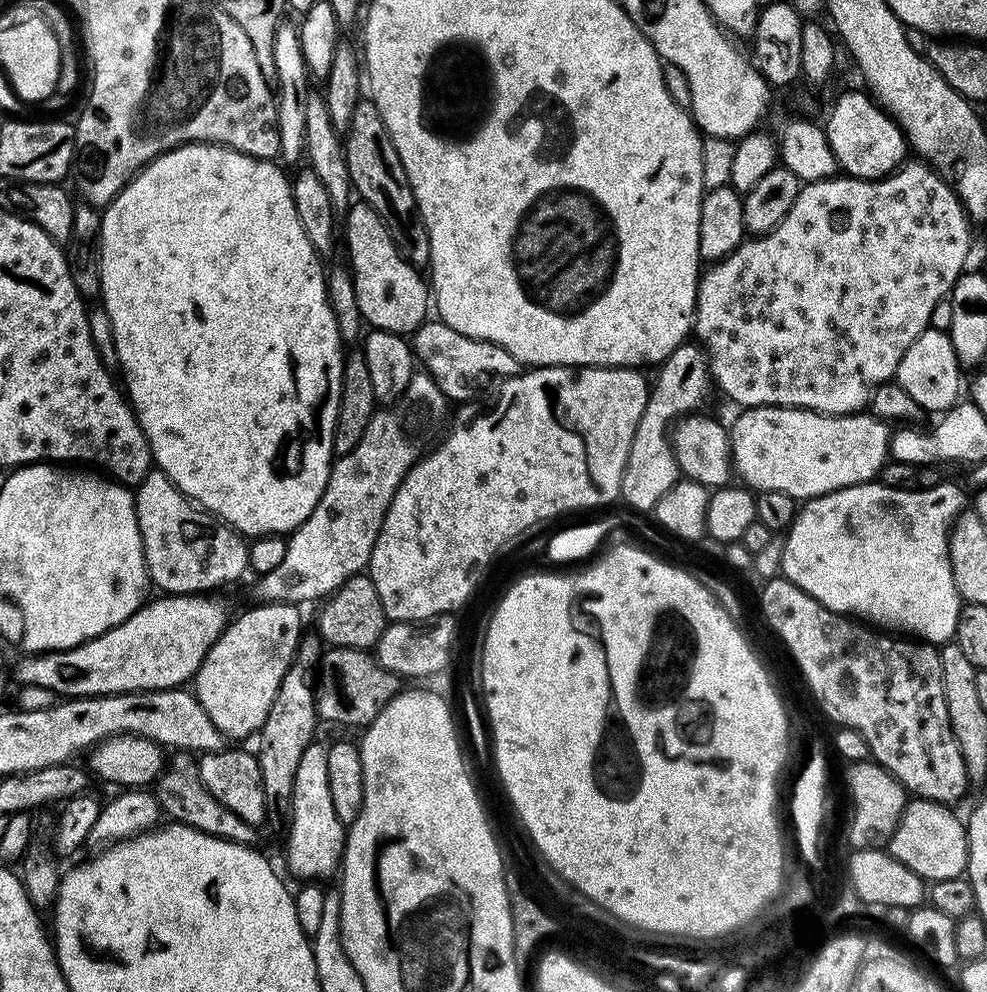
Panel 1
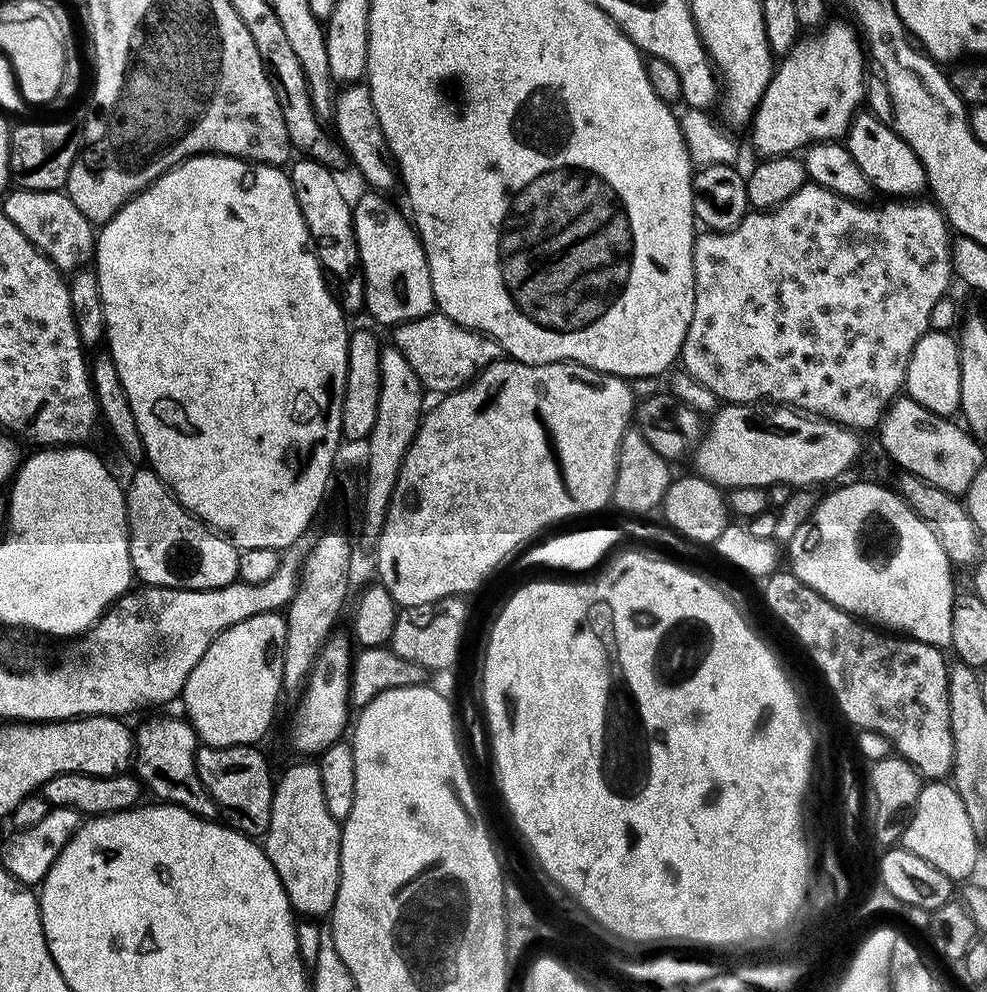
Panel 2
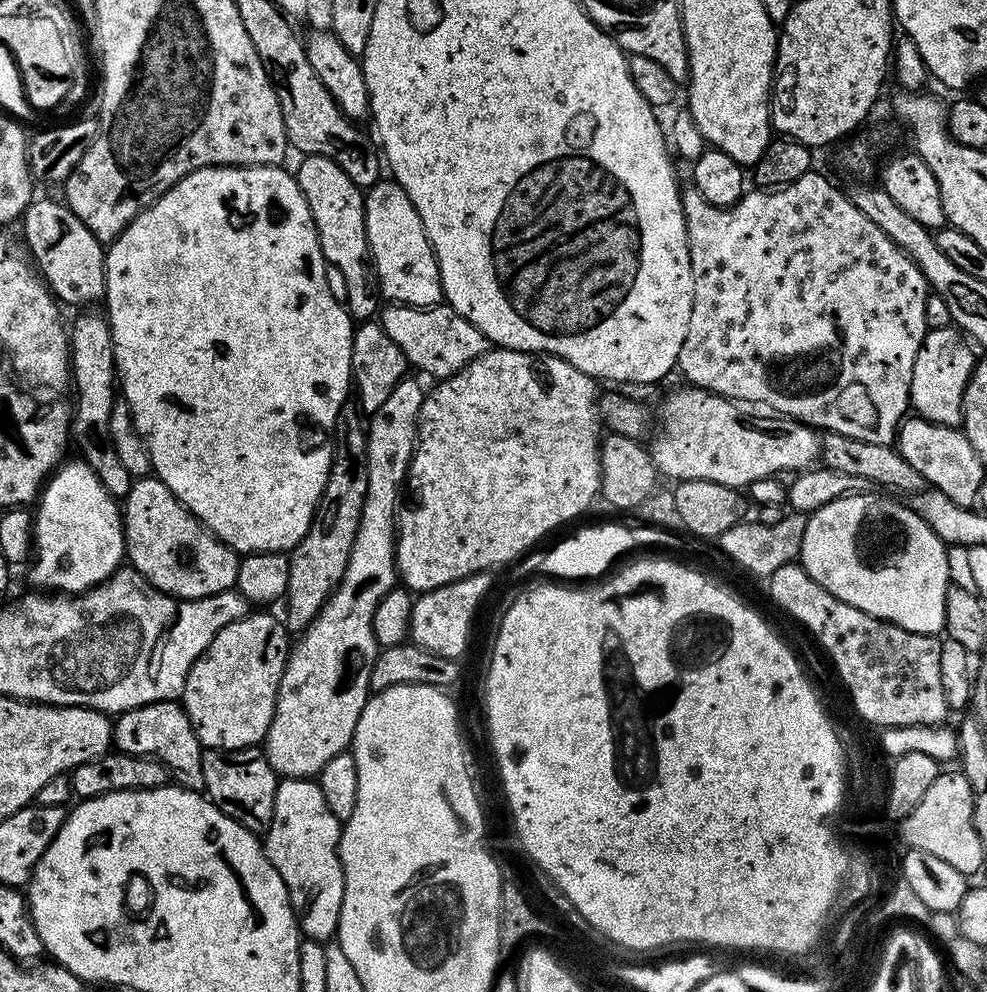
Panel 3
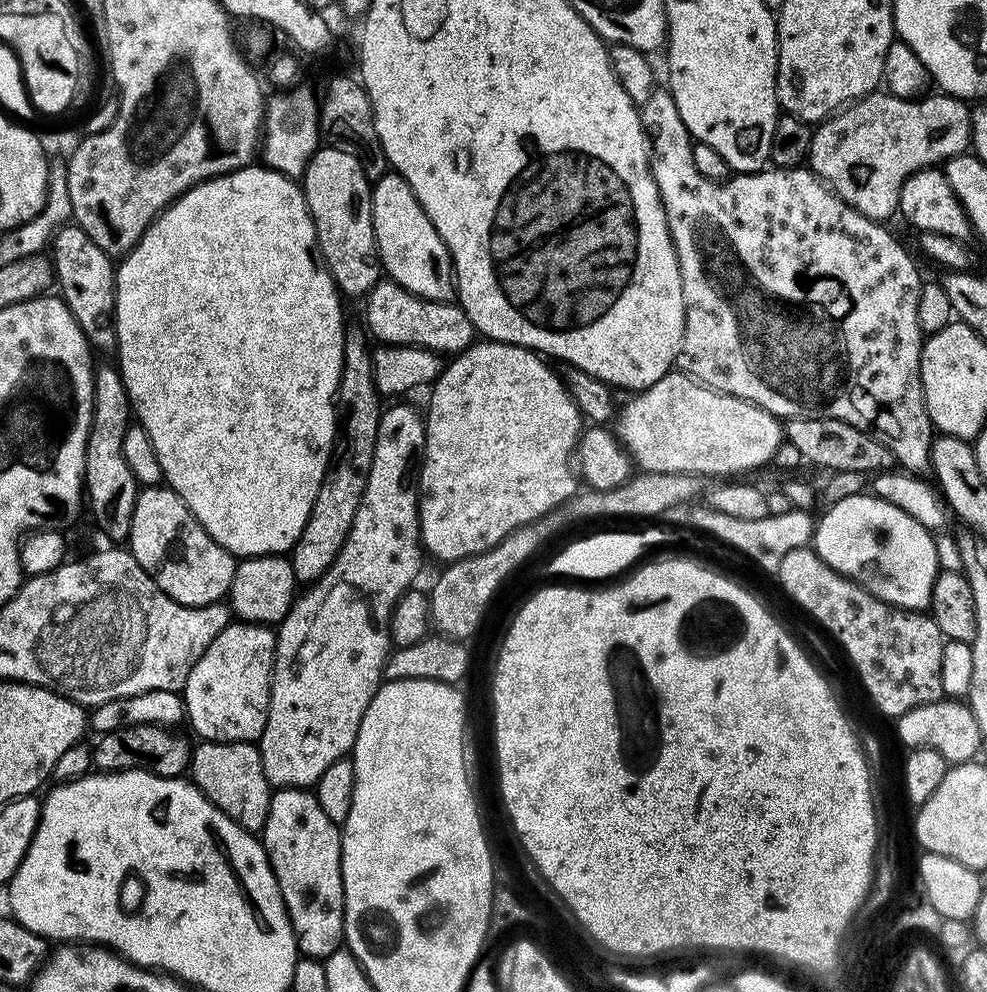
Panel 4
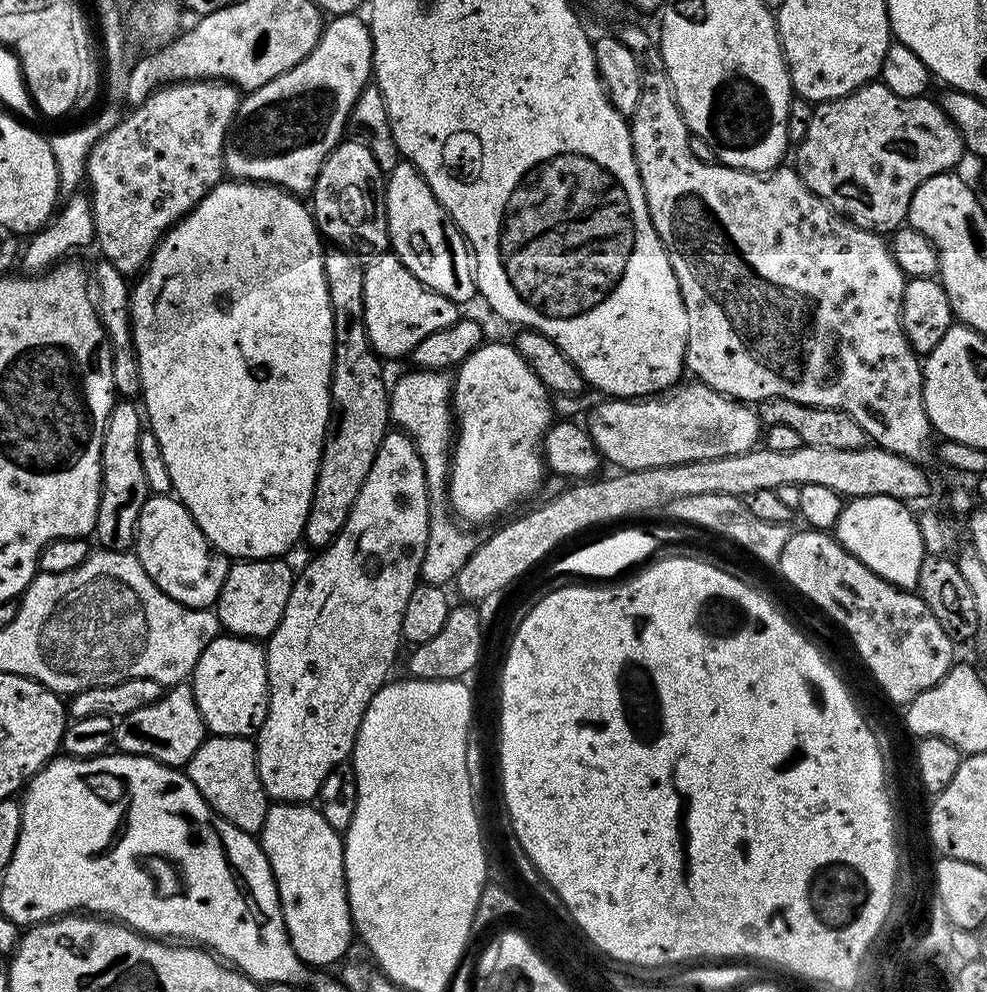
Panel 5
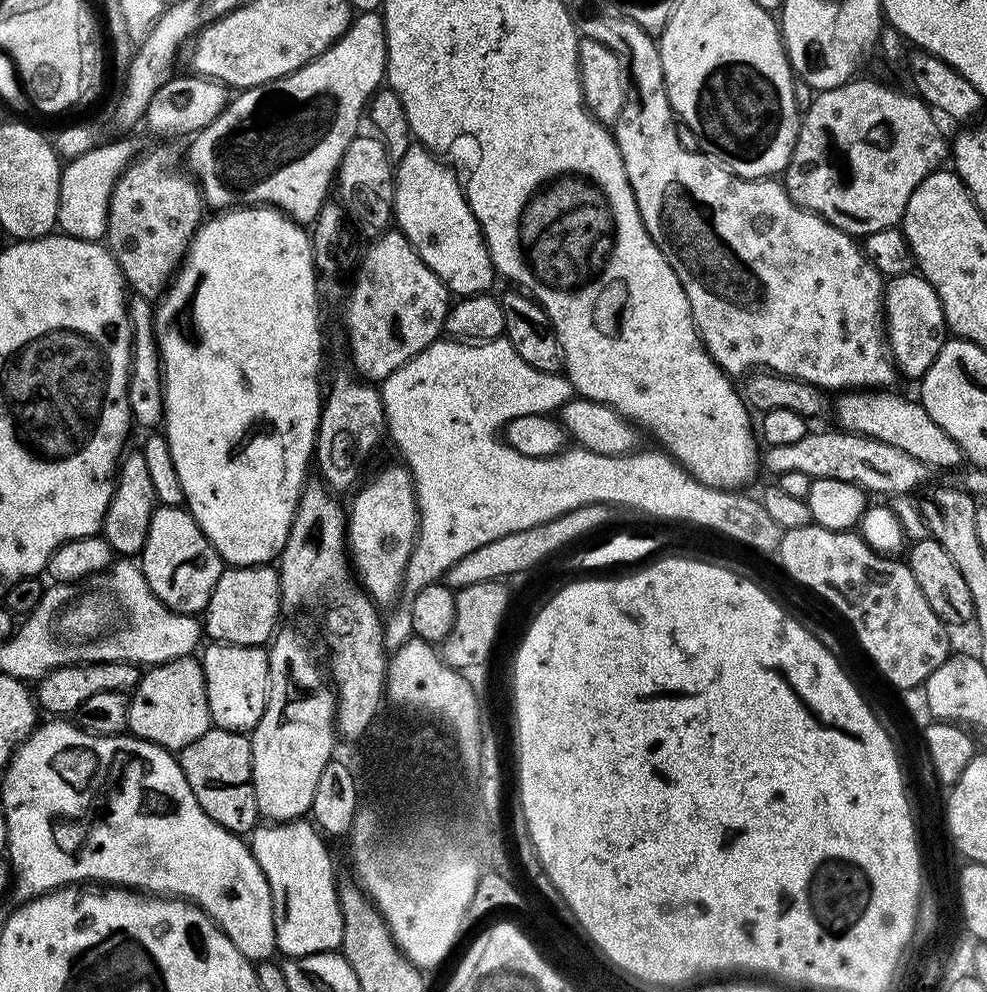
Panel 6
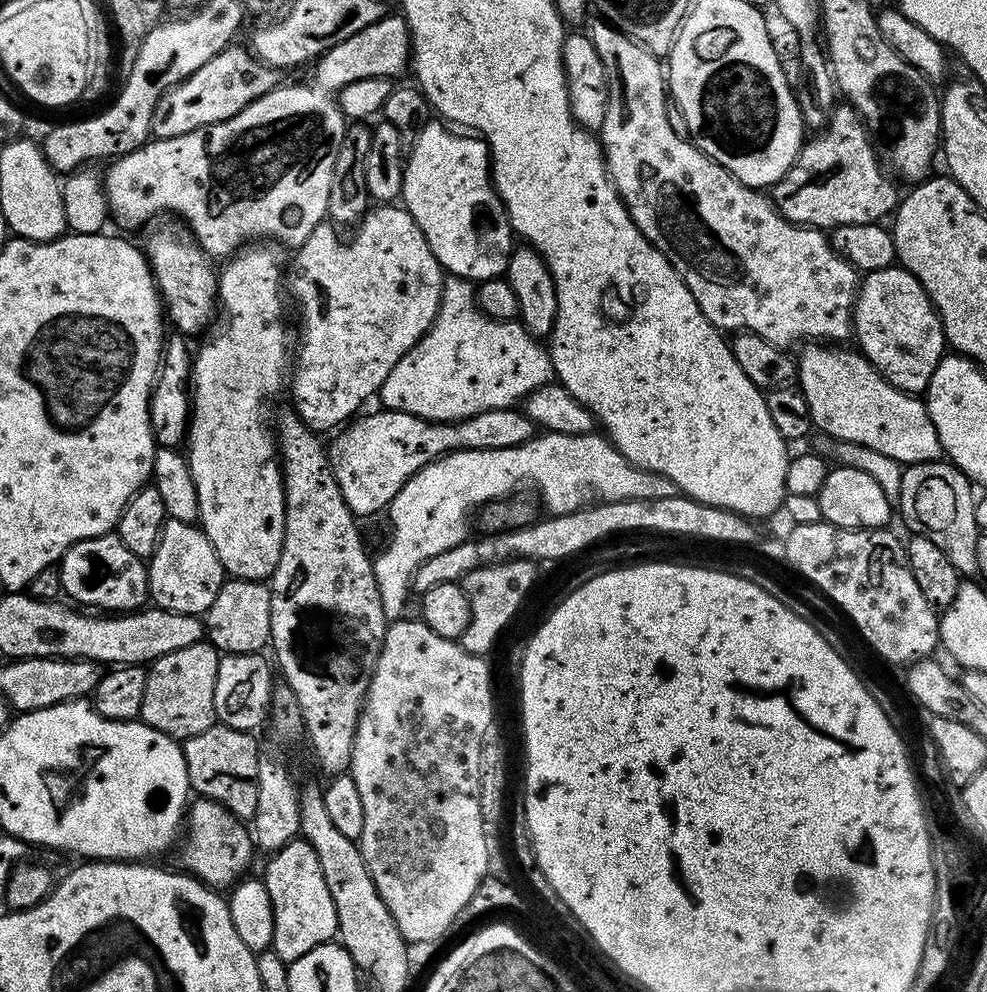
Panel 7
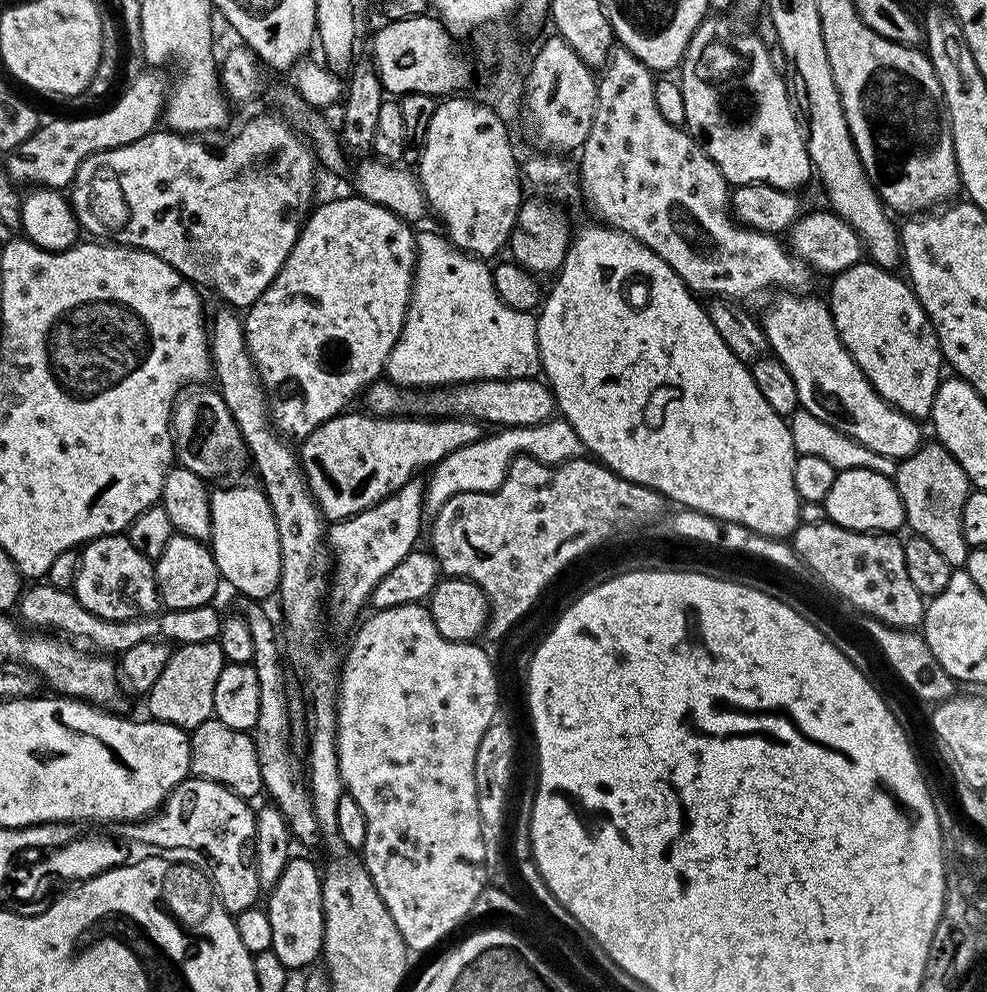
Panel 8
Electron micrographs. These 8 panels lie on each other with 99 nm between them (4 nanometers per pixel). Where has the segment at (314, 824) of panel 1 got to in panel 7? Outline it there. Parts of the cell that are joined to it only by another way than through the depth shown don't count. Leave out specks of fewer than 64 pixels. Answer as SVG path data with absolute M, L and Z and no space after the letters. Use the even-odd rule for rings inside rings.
M303 838L292 840L267 857L262 879L272 903L271 951L289 962L308 956L310 950L329 943L337 935L334 901L322 878L314 850Z

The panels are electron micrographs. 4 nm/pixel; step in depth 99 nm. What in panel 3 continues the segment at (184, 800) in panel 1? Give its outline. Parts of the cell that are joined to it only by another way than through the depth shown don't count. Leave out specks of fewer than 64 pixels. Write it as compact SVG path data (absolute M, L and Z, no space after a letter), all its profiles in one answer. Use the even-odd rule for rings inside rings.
M175 700L150 702L146 706L119 713L112 726L112 742L117 752L125 752L128 756L146 756L160 761L167 767L179 787L189 788L191 792L204 792L204 748L194 734L194 726L186 714L183 703Z

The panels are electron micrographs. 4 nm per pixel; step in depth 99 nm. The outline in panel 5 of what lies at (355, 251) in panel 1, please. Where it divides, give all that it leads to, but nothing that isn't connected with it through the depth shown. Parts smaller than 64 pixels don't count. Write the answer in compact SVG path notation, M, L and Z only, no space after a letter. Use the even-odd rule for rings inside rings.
M407 162L394 166L392 172L387 173L384 185L384 201L386 202L386 222L388 223L388 242L391 251L430 290L450 298L457 306L465 306L473 299L477 299L476 290L476 259L472 248L468 245L468 237L460 233L460 227L455 224L448 211L434 198L430 186L422 178L422 174Z

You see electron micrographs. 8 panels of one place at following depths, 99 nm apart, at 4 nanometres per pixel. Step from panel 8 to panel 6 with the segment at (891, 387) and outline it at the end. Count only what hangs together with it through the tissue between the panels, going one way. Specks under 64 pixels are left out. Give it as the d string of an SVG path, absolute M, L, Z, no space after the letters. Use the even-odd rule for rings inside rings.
M915 271L891 277L884 290L884 319L888 350L896 362L897 373L901 377L922 378L926 370L930 370L934 358L938 358L946 339L942 302L934 286Z

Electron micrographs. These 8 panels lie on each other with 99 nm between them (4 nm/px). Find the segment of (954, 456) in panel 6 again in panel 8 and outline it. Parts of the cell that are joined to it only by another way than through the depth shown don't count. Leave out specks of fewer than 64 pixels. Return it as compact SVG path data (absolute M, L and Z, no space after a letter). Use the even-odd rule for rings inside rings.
M780 294L776 301L765 310L762 315L764 336L768 340L768 347L774 356L780 360L782 366L790 372L797 390L799 407L808 411L822 422L837 428L842 434L856 440L867 450L885 455L897 462L906 459L920 449L921 425L913 418L898 410L890 402L886 402L878 394L876 387L868 381L866 374L854 362L854 358L846 350L846 346L838 338L838 330L832 321L829 305L816 296L808 294Z

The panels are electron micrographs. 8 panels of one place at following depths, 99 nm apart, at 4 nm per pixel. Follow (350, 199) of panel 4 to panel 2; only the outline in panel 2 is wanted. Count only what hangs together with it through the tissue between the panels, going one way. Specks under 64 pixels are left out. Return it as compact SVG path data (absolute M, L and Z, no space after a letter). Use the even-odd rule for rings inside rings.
M311 158L300 159L304 160L297 159L291 165L288 181L292 184L294 198L298 198L298 206L308 227L316 257L320 259L320 266L329 277L337 276L340 279L340 284L344 287L342 307L345 313L361 311L364 308L364 273L359 269L360 255L352 221L353 205L344 197L344 192L336 181L337 173L333 169Z

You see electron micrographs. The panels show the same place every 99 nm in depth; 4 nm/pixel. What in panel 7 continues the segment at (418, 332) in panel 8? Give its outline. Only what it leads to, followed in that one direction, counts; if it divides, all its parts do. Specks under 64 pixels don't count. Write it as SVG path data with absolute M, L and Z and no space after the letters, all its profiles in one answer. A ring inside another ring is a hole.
M448 278L444 281L444 296L440 300L440 313L436 315L436 320L432 327L428 329L425 336L421 338L412 347L405 356L400 359L394 366L394 370L390 370L390 374L386 378L386 382L382 382L378 393L378 400L381 400L385 409L394 412L405 412L412 414L423 420L435 420L437 422L447 422L449 420L465 420L471 416L482 414L486 410L498 410L499 408L511 408L519 405L525 396L530 395L538 386L543 384L551 384L554 380L554 373L552 371L552 357L547 351L544 352L536 345L537 337L529 332L524 327L523 323L517 322L515 319L511 320L493 320L491 316L480 311L475 299L474 288L469 281L459 278Z

